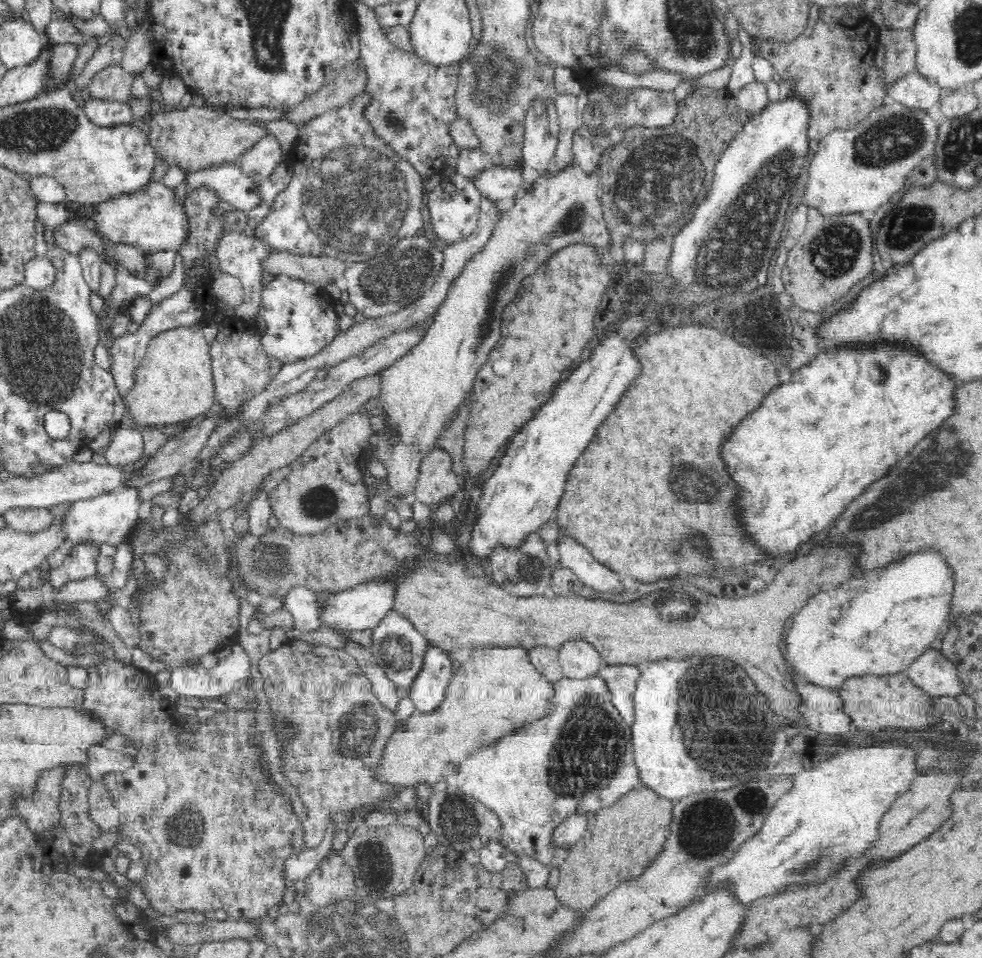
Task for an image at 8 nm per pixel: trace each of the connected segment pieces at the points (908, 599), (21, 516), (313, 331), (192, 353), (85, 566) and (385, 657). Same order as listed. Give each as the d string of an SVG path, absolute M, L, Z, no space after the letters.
M926 548L922 552L916 552L916 554L910 554L906 558L900 558L892 564L888 564L886 568L882 568L882 574L880 576L868 576L868 578L858 578L858 573L852 579L848 579L844 583L840 583L836 588L826 589L819 592L809 598L804 608L800 609L800 612L794 616L792 624L790 626L790 632L784 636L784 652L787 664L792 665L794 671L804 676L805 680L824 686L825 688L837 691L840 688L842 681L848 678L864 676L868 673L870 675L889 675L893 673L901 674L915 658L918 658L921 654L924 654L924 650L929 648L930 644L936 640L936 636L940 634L946 618L950 616L950 610L952 610L952 598L954 598L954 570L950 568L948 562L944 562L944 556L940 550L936 548Z
M14 507L3 512L5 524L17 530L40 532L49 527L56 518L50 508Z
M285 275L270 280L260 291L256 314L266 328L260 335L262 350L281 365L317 356L340 332L336 306L339 302L316 284Z
M201 321L193 325L173 328L150 340L146 352L134 367L132 386L124 396L128 412L141 427L160 427L188 420L193 421L206 416L217 407L210 346L204 339L203 323L204 321Z
M93 541L92 544L78 542L78 546L71 549L60 566L48 570L49 578L46 583L53 587L54 591L61 591L66 584L87 579L96 574L95 564L98 556L100 547L97 542Z
M390 609L373 628L371 637L372 644L369 649L376 657L381 669L386 673L387 678L397 685L399 692L408 694L412 681L423 663L423 654L428 641L408 618L394 609Z

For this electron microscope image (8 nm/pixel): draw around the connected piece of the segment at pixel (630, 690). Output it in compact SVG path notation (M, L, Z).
M608 664L599 673L608 684L612 694L612 703L621 713L622 719L630 726L635 720L634 696L642 666L629 664Z

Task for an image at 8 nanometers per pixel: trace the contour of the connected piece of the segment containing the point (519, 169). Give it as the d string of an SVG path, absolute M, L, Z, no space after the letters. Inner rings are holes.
M516 161L513 165L496 165L485 168L474 180L474 185L480 193L491 200L506 204L514 200L522 190L526 189L526 170L523 161Z

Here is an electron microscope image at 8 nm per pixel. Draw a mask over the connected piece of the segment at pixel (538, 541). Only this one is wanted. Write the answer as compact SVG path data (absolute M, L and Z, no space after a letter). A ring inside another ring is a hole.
M538 530L523 536L521 543L515 547L506 547L498 543L489 556L488 578L504 590L521 597L543 595L554 580L557 564L550 560L544 540Z

